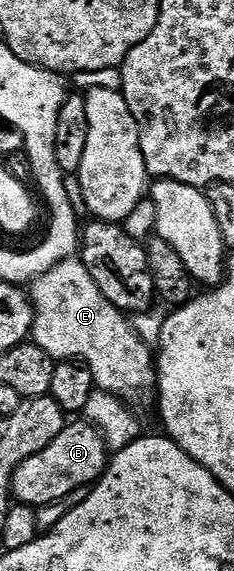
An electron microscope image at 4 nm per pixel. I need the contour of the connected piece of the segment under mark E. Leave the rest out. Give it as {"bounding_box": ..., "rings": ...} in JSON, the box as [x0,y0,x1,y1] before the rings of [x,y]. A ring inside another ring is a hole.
{"bounding_box":[30,258,156,402],"rings":[[[61,258],[55,266],[37,276],[30,284],[30,299],[32,302],[32,334],[31,339],[39,348],[46,350],[53,360],[79,360],[92,371],[92,377],[97,389],[110,392],[125,401],[132,402],[135,396],[144,396],[148,388],[155,389],[156,361],[149,341],[143,340],[137,334],[133,321],[125,313],[113,306],[98,290],[98,283],[90,276],[80,258]]]}

